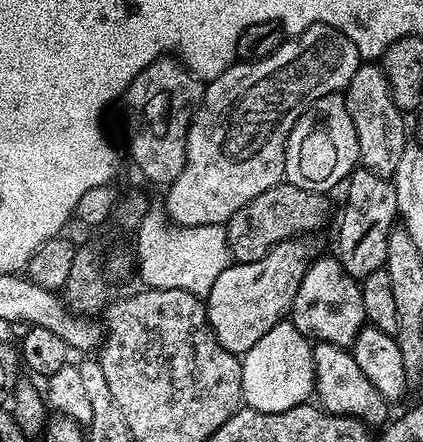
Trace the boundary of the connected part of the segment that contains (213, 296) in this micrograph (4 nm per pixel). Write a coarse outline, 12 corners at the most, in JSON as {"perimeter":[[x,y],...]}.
{"perimeter":[[301,237],[230,262],[207,296],[223,349],[244,357],[292,312]]}

